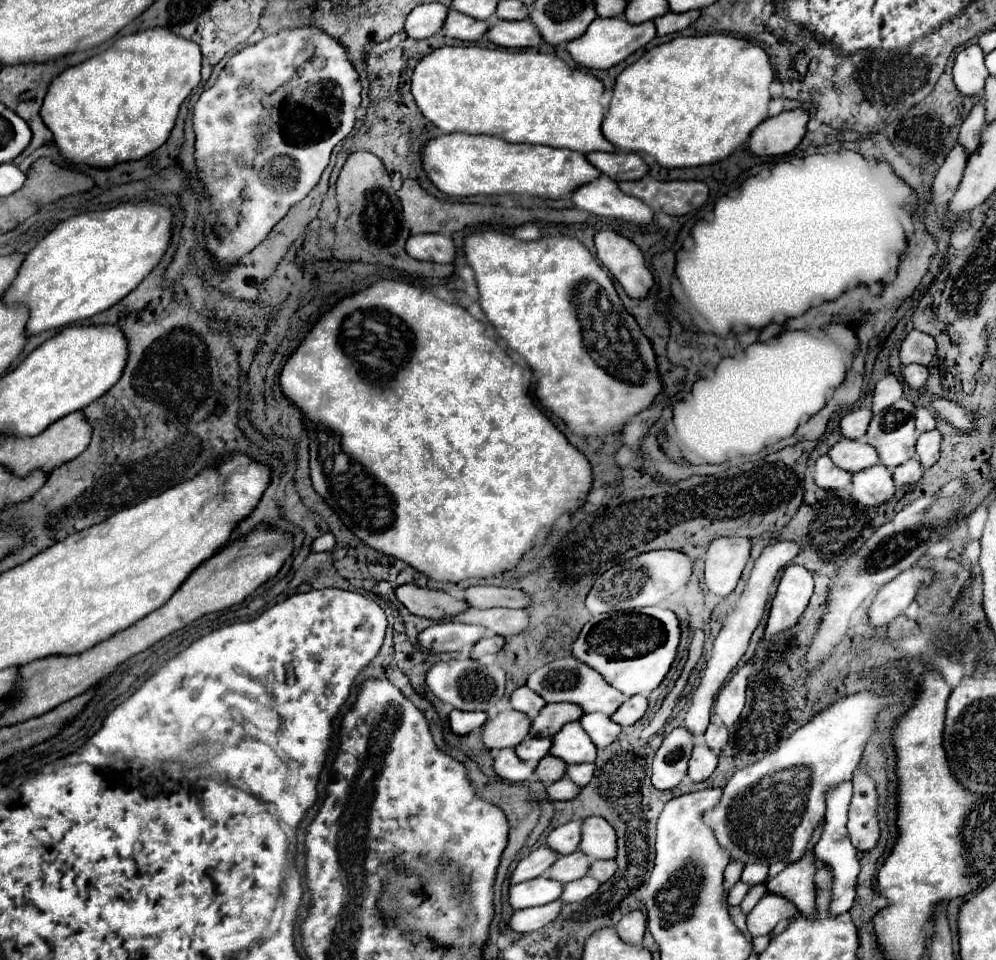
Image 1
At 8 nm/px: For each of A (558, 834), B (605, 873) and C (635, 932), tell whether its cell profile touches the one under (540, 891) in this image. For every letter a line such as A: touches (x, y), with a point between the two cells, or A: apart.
A: apart
B: apart
C: apart

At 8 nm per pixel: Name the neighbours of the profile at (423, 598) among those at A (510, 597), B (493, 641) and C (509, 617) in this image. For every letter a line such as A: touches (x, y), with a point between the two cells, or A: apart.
A: touches (467, 602)
B: apart
C: touches (461, 613)

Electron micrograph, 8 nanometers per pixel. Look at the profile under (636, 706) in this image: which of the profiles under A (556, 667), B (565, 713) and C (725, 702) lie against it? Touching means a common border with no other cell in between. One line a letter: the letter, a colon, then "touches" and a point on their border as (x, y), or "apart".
A: touches (620, 706)
B: apart
C: apart

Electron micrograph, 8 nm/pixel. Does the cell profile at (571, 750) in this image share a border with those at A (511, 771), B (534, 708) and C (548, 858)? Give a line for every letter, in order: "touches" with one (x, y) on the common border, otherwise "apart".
A: apart
B: apart
C: apart

